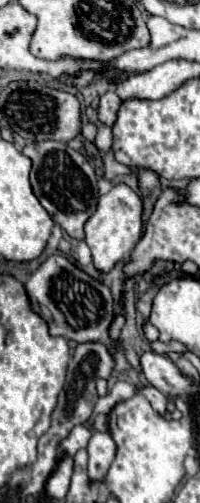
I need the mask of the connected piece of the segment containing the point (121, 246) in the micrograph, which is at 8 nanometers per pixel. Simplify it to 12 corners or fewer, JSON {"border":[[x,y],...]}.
{"border":[[128,185],[102,195],[84,225],[100,273],[142,235],[142,201]]}

